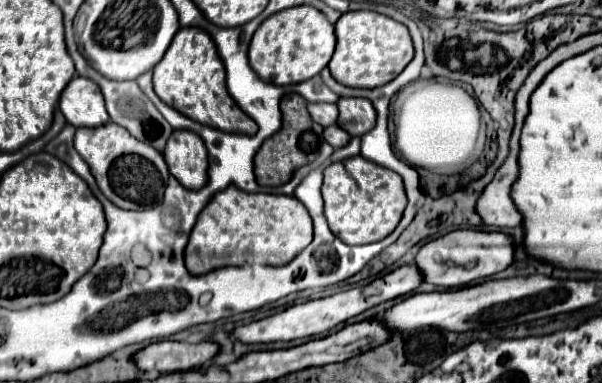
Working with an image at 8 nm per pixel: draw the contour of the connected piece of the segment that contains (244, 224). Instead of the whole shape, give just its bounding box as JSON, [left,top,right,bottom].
[185,186,311,276]

